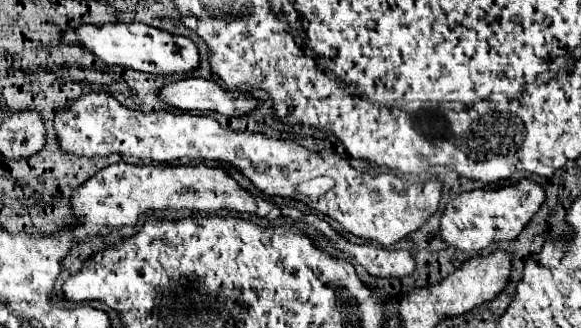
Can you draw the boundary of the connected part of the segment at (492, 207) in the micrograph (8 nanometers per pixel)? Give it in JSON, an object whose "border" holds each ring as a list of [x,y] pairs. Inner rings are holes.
{"border":[[[523,179],[517,185],[501,187],[495,191],[473,189],[473,191],[455,195],[441,215],[439,237],[443,239],[445,245],[461,253],[477,255],[481,249],[489,247],[491,243],[515,241],[519,233],[525,229],[525,225],[531,221],[531,217],[539,211],[543,201],[545,201],[543,189],[529,179]]]}

